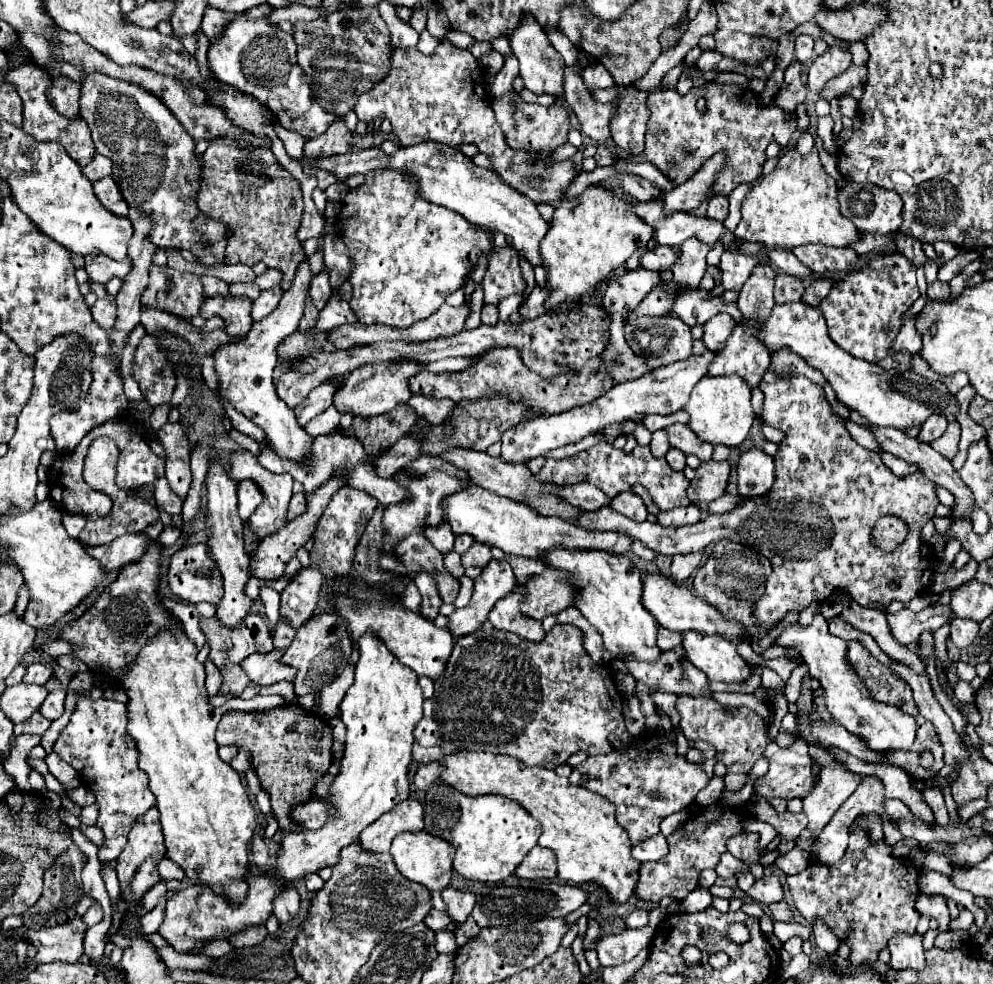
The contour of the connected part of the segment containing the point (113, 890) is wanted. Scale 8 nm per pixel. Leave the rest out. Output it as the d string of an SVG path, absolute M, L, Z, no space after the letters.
M101 868L101 878L105 882L105 888L109 892L109 898L117 898L119 896L119 880L113 868Z

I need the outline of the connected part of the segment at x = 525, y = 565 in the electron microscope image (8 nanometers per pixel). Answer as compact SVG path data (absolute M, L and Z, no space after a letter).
M507 558L507 562L511 564L511 568L513 568L519 584L527 582L529 576L533 576L535 572L541 572L545 568L543 562L533 562L531 558Z

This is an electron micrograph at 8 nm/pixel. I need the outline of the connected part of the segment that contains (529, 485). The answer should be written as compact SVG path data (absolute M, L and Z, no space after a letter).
M455 448L451 452L445 452L441 458L453 462L455 466L463 468L469 472L471 476L471 482L477 484L477 486L483 486L485 490L491 490L495 492L497 496L503 496L503 498L511 498L515 502L521 502L529 508L533 508L537 514L541 516L555 516L555 518L563 518L565 522L569 524L575 524L577 520L577 514L583 514L583 510L579 508L573 508L565 502L557 502L557 498L553 494L541 494L541 486L539 482L531 476L531 472L527 470L525 464L509 464L509 462L501 462L501 458L491 458L489 454L485 452L475 452L475 450L463 450L463 448Z

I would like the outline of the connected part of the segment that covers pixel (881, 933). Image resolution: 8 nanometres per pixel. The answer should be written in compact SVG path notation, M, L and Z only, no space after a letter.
M857 818L849 830L849 846L847 846L845 858L841 858L837 866L821 866L821 862L811 860L803 872L795 876L787 876L787 886L799 914L807 922L821 918L839 936L841 942L849 944L851 948L849 962L857 968L861 966L863 960L871 960L871 962L877 960L877 954L887 946L891 936L903 934L903 932L915 934L915 926L919 920L919 914L915 910L915 900L919 896L917 870L913 866L893 862L893 858L895 858L893 848L889 844L885 844L883 840L869 842L869 826L865 826L865 818Z

